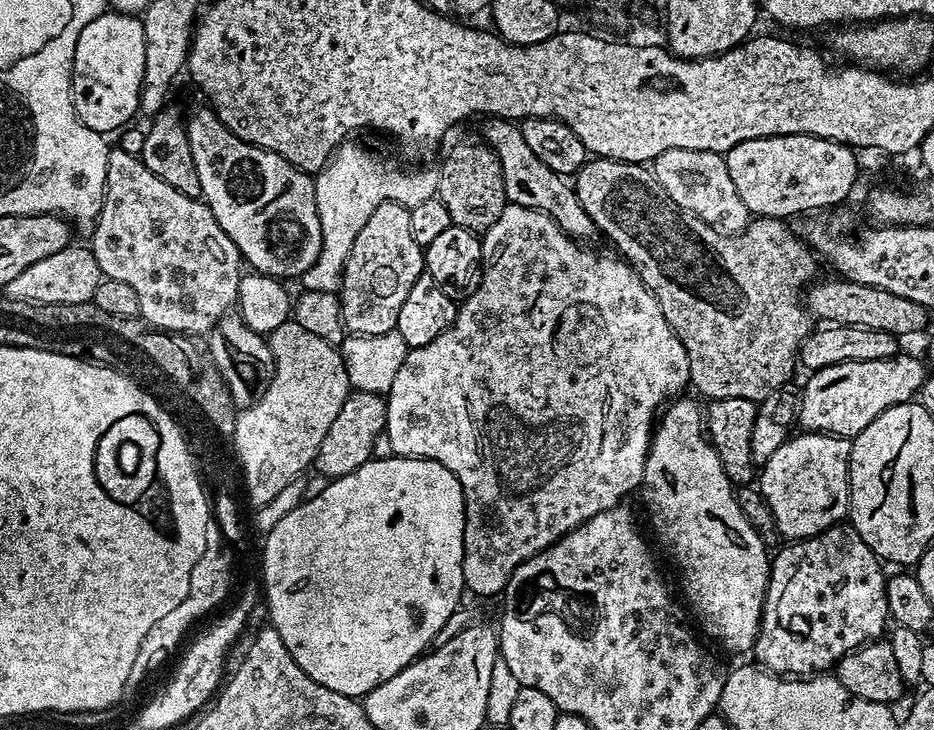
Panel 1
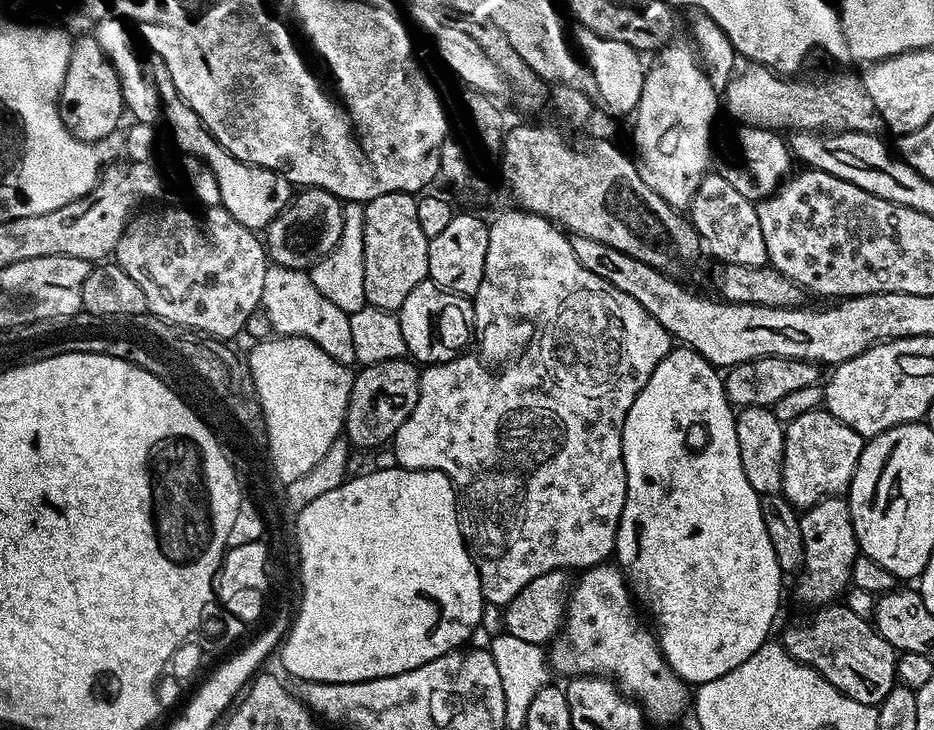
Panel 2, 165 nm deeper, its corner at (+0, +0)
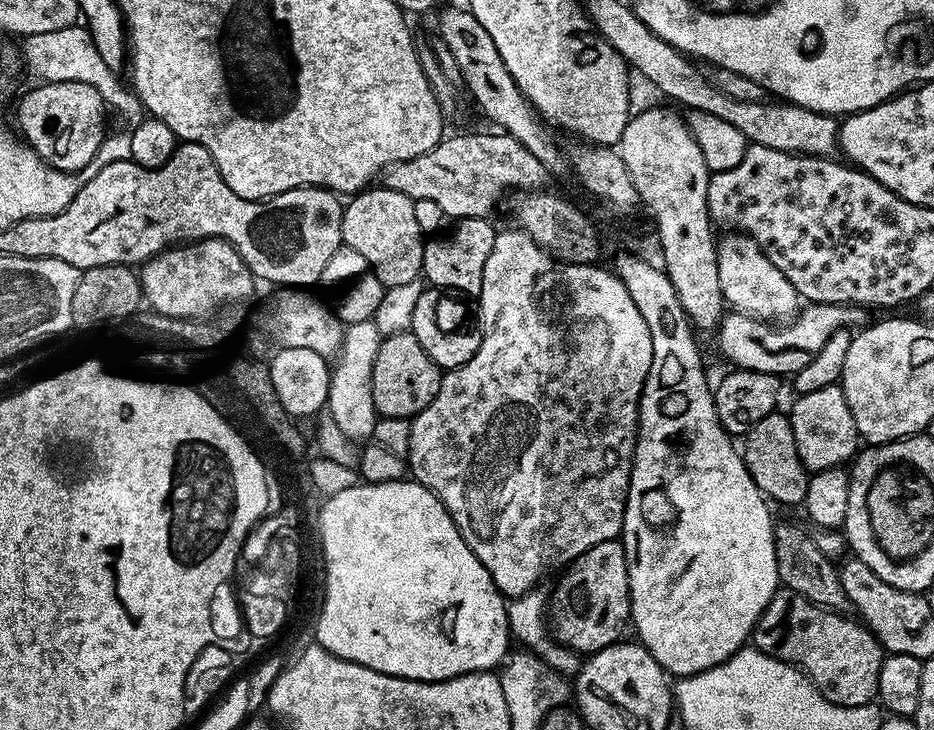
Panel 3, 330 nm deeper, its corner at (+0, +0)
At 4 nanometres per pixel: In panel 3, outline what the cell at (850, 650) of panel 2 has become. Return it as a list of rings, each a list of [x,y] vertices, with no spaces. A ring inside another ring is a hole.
[[[781,587],[770,598],[766,610],[758,618],[750,640],[759,652],[795,664],[812,681],[813,689],[823,699],[847,708],[871,704],[877,699],[879,671],[882,670],[886,653],[873,632],[868,631],[863,623],[855,619],[847,620],[846,617],[847,615],[833,612],[831,608],[811,604],[809,600],[802,598],[802,594],[794,594],[789,588]]]

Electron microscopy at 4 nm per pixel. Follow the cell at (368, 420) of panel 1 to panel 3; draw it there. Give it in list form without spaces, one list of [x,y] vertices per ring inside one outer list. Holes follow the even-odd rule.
[[[411,330],[383,337],[378,350],[378,358],[374,358],[374,370],[370,378],[370,390],[374,396],[374,410],[377,417],[389,416],[408,420],[417,416],[423,408],[430,406],[430,402],[434,402],[440,389],[441,375],[442,370],[432,361],[430,354],[426,354],[426,350],[422,350],[418,338],[414,338]]]

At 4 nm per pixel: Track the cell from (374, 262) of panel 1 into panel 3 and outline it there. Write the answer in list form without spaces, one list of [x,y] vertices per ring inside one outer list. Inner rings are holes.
[[[369,186],[349,200],[342,218],[343,247],[358,250],[385,289],[417,280],[424,270],[426,236],[414,219],[416,201],[383,186]]]

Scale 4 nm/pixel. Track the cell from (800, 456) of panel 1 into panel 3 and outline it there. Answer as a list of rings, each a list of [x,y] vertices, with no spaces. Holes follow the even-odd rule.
[[[839,384],[822,386],[822,390],[796,396],[793,401],[790,419],[794,426],[794,442],[809,473],[847,465],[857,455],[858,437],[854,426],[854,414],[850,414],[846,394],[840,389]]]

